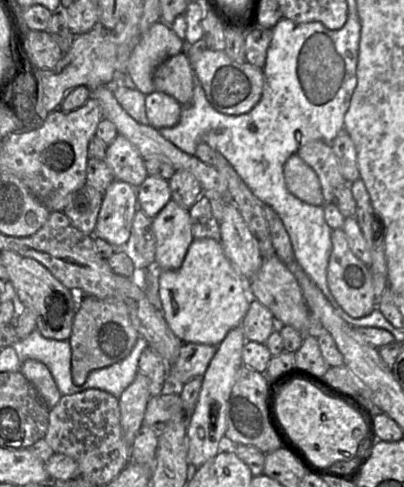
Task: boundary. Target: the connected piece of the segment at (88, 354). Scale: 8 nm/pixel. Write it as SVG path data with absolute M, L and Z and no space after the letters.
M78 294L78 297L69 343L72 352L72 381L76 386L82 386L91 371L111 366L126 358L140 335L133 326L128 307L123 301L102 301L85 294Z

